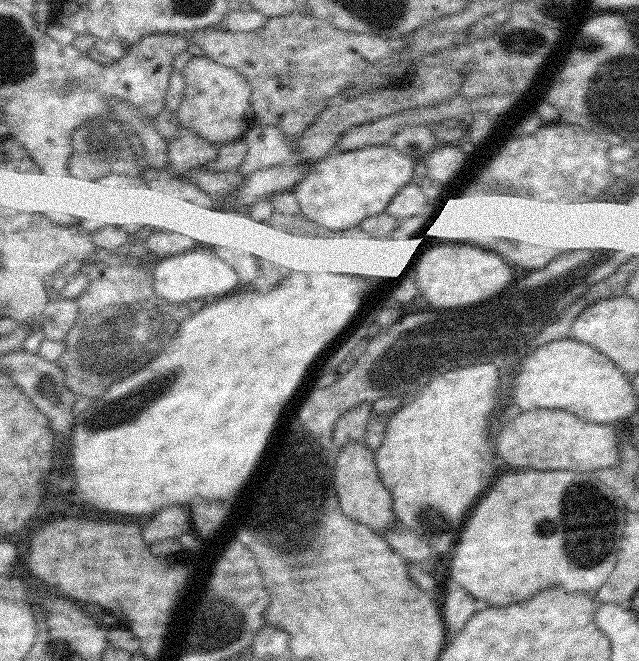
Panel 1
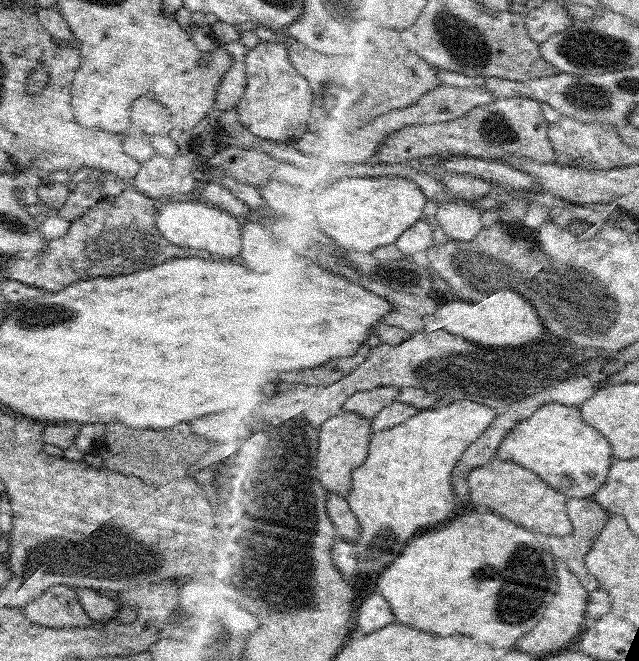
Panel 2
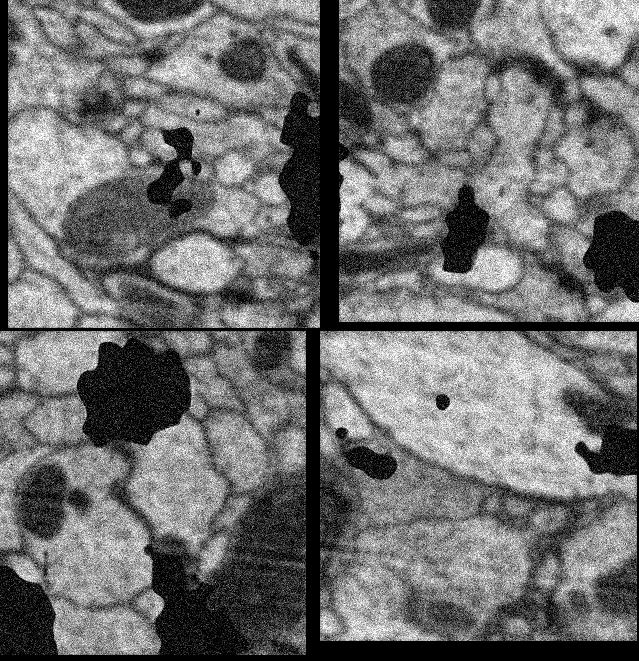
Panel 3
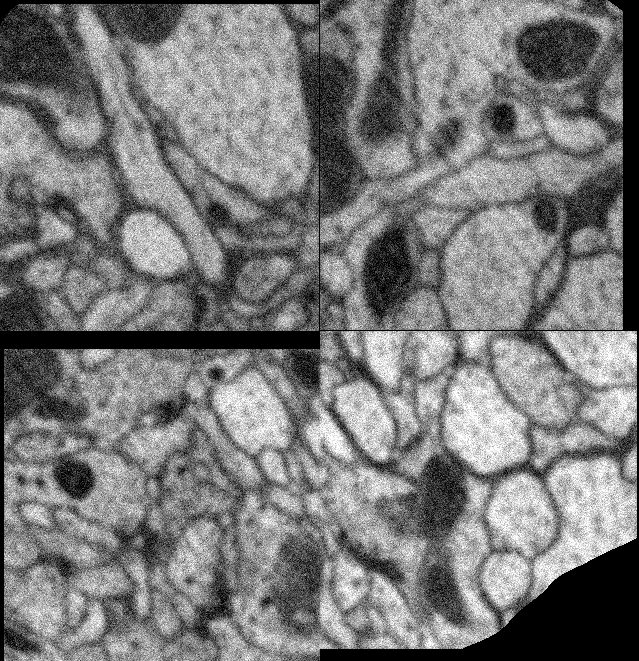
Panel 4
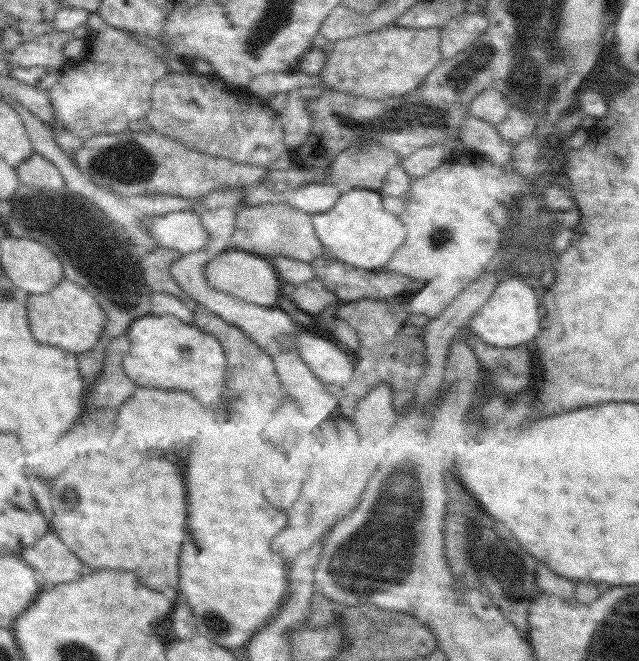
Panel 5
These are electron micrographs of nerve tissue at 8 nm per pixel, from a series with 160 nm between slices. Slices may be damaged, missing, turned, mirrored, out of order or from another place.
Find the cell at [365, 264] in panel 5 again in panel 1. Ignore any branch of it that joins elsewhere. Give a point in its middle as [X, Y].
[345, 188]

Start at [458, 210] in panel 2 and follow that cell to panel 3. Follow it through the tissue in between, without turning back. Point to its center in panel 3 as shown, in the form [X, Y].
[233, 169]

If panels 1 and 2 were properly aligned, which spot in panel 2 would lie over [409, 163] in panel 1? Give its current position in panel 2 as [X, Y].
[431, 198]

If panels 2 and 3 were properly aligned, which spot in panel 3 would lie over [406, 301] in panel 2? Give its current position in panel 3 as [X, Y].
[257, 251]

